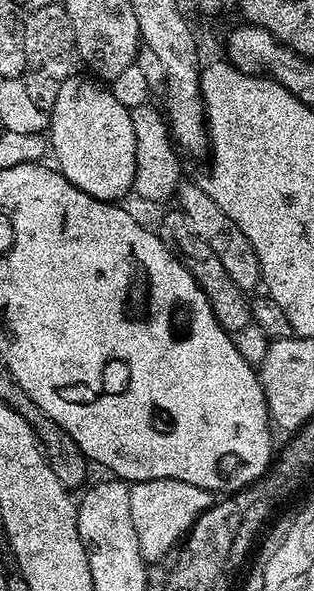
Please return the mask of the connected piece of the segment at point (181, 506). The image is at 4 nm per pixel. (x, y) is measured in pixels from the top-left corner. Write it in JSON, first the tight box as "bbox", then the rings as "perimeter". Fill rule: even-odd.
{"bbox":[130,479,215,563],"perimeter":[[[152,479],[135,481],[130,485],[132,503],[132,527],[136,527],[136,539],[140,539],[142,558],[148,563],[158,561],[170,548],[177,546],[194,526],[194,520],[215,504],[215,494],[176,479]]]}

